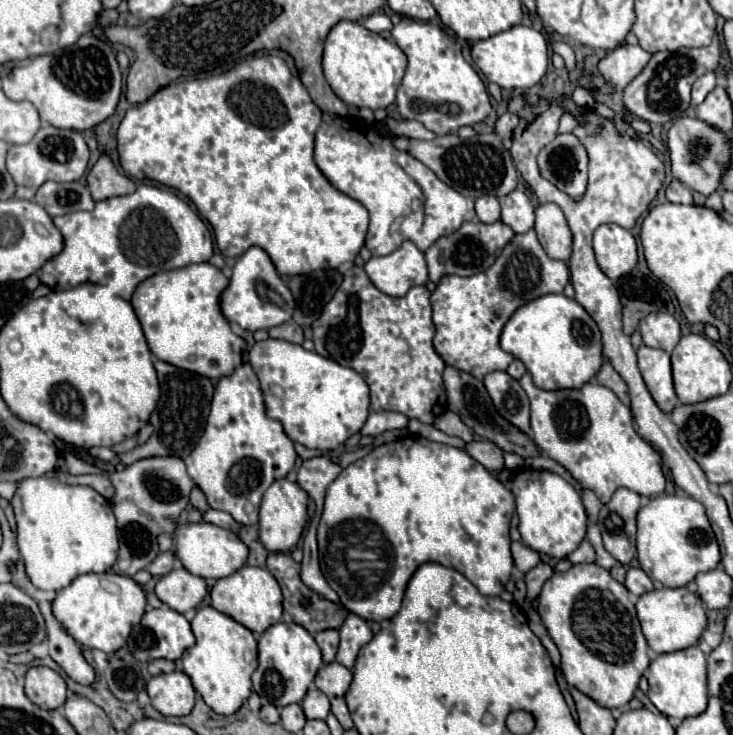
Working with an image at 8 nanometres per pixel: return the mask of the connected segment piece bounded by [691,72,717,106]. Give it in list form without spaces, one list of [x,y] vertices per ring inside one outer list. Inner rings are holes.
[[[707,72],[705,76],[701,76],[695,84],[693,84],[693,90],[691,90],[691,106],[699,106],[705,96],[715,88],[715,74],[713,72]]]

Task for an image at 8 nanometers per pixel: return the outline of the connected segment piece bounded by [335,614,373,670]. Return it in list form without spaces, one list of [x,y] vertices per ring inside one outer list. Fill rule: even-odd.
[[[349,614],[343,622],[343,626],[339,628],[339,634],[341,634],[341,642],[339,642],[339,650],[337,650],[335,660],[351,670],[359,650],[371,640],[373,632],[363,618]]]

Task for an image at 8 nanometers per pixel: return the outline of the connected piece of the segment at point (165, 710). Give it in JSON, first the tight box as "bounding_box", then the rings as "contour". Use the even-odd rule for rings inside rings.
{"bounding_box":[147,670,195,716],"contour":[[[181,670],[153,676],[147,684],[147,694],[153,708],[163,716],[187,716],[195,702],[193,684]]]}

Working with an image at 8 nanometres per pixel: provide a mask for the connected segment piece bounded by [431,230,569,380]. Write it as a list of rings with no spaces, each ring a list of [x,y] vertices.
[[[529,230],[525,234],[517,234],[501,252],[501,256],[495,260],[493,268],[477,274],[477,276],[469,276],[469,278],[461,278],[461,276],[445,276],[437,288],[431,294],[431,306],[433,306],[433,324],[435,324],[435,336],[433,336],[433,348],[435,352],[441,356],[441,360],[449,366],[455,366],[463,372],[469,372],[473,376],[477,376],[479,380],[483,380],[483,376],[487,372],[493,370],[507,370],[507,366],[511,364],[513,356],[509,352],[505,352],[499,346],[499,336],[501,336],[501,328],[505,326],[505,320],[509,320],[509,316],[521,308],[521,304],[527,304],[529,300],[543,296],[543,294],[551,294],[551,292],[563,292],[565,284],[569,282],[569,268],[565,262],[553,262],[545,250],[541,248],[535,230]]]

